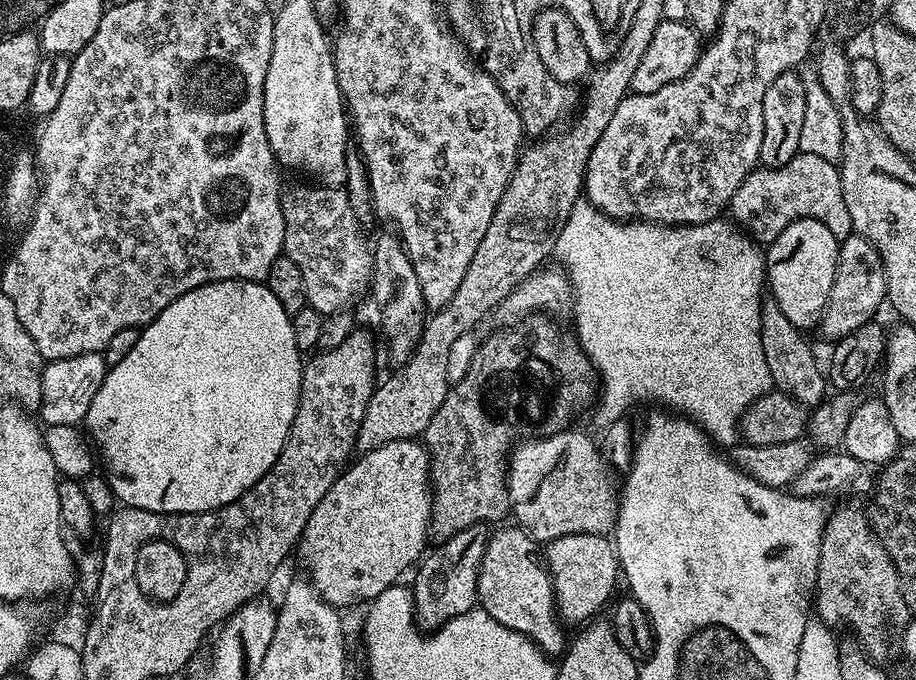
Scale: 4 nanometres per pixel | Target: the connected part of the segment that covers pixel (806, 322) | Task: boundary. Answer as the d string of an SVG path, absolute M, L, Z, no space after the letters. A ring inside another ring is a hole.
M814 218L790 222L766 248L766 288L771 299L801 330L815 329L824 316L840 257L838 238Z

